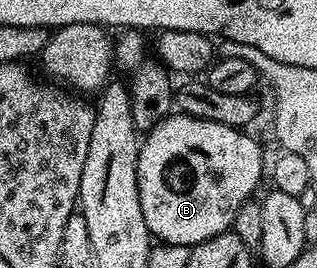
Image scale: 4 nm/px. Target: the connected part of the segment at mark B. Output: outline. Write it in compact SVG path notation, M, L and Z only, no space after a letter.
M174 112L165 118L155 128L151 128L144 135L137 151L137 183L139 184L139 204L143 204L143 220L147 220L147 228L154 239L171 246L195 247L203 240L211 236L221 234L223 231L230 229L243 203L250 201L257 190L257 185L261 182L261 174L266 173L267 158L261 155L261 146L255 139L249 135L249 132L242 132L238 127L228 126L227 124L215 124L211 120L199 120L195 116L187 116L180 112Z

